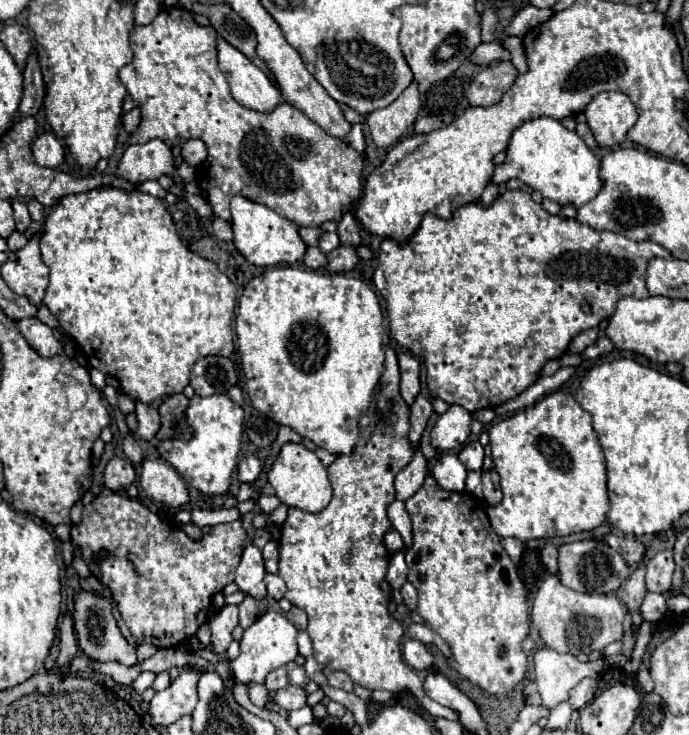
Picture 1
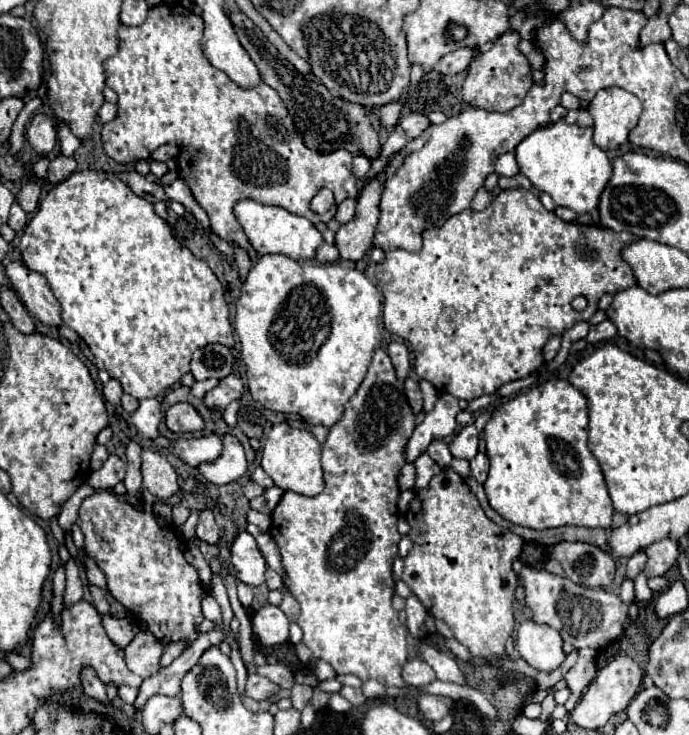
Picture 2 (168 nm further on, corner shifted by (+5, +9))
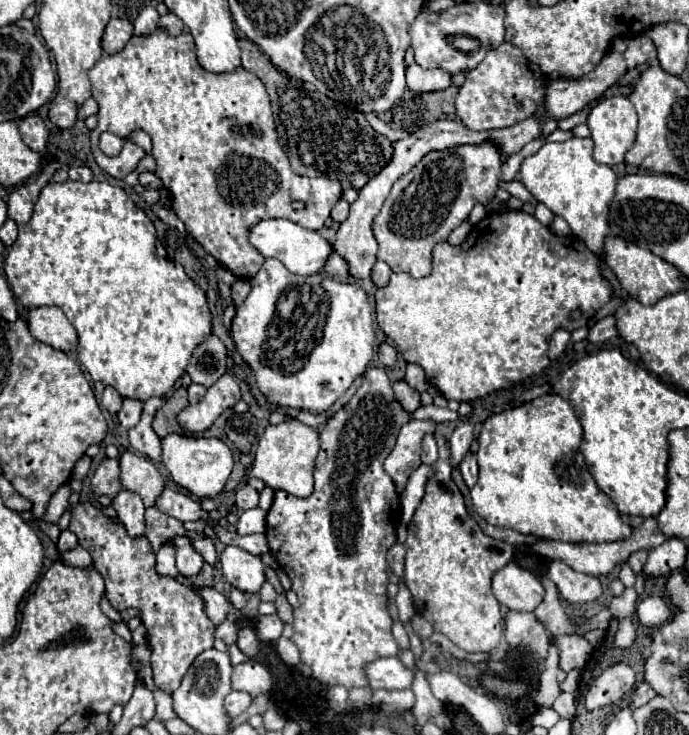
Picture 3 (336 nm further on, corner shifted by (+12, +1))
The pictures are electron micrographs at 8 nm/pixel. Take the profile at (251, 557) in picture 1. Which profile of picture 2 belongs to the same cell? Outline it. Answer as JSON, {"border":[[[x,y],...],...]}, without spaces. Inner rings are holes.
{"border":[[[243,531],[237,535],[237,539],[231,545],[231,565],[233,565],[233,575],[247,583],[247,585],[261,585],[265,579],[267,563],[255,543],[255,539]]]}

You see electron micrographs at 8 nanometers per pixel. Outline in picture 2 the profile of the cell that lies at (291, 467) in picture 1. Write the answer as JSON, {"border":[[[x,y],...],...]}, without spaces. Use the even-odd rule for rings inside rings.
{"border":[[[289,423],[273,425],[263,447],[261,467],[283,491],[295,491],[307,497],[319,495],[323,491],[325,481],[321,471],[321,443],[309,429],[295,429]]]}

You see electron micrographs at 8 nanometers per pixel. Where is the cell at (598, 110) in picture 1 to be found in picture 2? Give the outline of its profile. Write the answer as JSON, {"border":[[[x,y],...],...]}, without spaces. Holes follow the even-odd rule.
{"border":[[[619,87],[601,89],[589,105],[589,113],[595,121],[593,141],[605,151],[613,151],[627,141],[631,129],[635,129],[641,117],[641,101]]]}

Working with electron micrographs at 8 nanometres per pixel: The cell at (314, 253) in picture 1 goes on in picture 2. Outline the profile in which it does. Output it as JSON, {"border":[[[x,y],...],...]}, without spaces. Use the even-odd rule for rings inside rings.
{"border":[[[323,243],[321,247],[319,247],[319,253],[315,255],[315,261],[319,261],[319,263],[335,263],[335,261],[339,261],[341,257],[339,257],[339,251],[337,251],[337,247],[335,245],[329,245],[329,243]]]}

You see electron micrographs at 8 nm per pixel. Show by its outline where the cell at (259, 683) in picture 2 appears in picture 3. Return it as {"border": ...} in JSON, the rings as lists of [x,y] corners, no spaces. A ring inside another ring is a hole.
{"border":[[[232,691],[226,699],[224,699],[224,707],[232,717],[238,717],[240,713],[244,713],[252,703],[252,697],[244,691]]]}

